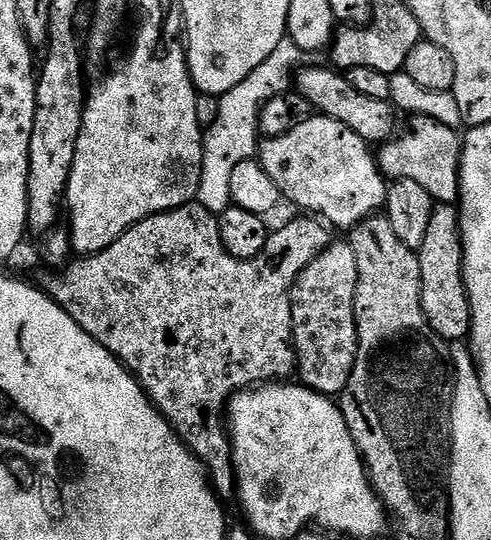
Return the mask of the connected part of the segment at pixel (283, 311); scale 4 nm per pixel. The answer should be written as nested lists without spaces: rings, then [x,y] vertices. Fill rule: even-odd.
[[[190,203],[181,205],[169,213],[157,213],[154,217],[143,219],[138,225],[130,227],[119,239],[115,239],[115,243],[111,243],[111,247],[107,247],[90,257],[81,257],[77,259],[77,262],[74,260],[60,271],[50,272],[53,274],[39,281],[39,285],[40,288],[48,293],[49,298],[56,305],[63,307],[63,311],[67,311],[67,315],[71,315],[71,319],[75,319],[75,323],[79,327],[83,327],[83,331],[87,331],[87,335],[91,335],[91,339],[95,339],[103,347],[107,347],[107,351],[111,355],[115,355],[121,360],[122,365],[144,387],[145,394],[148,395],[153,406],[165,416],[167,423],[177,432],[184,445],[204,463],[209,474],[209,480],[213,482],[213,490],[217,492],[218,497],[228,499],[228,497],[232,498],[235,493],[233,449],[229,446],[229,438],[227,436],[227,406],[229,398],[233,394],[241,392],[242,389],[269,383],[274,379],[289,379],[294,376],[297,368],[297,353],[293,349],[293,320],[291,319],[293,285],[297,282],[297,276],[324,249],[329,248],[331,238],[329,238],[328,232],[330,233],[330,230],[320,220],[310,219],[308,216],[301,215],[298,221],[289,221],[282,229],[274,228],[269,234],[269,241],[262,253],[255,255],[249,261],[240,261],[232,257],[223,247],[221,232],[219,231],[219,220],[214,213],[207,211],[207,207]]]

